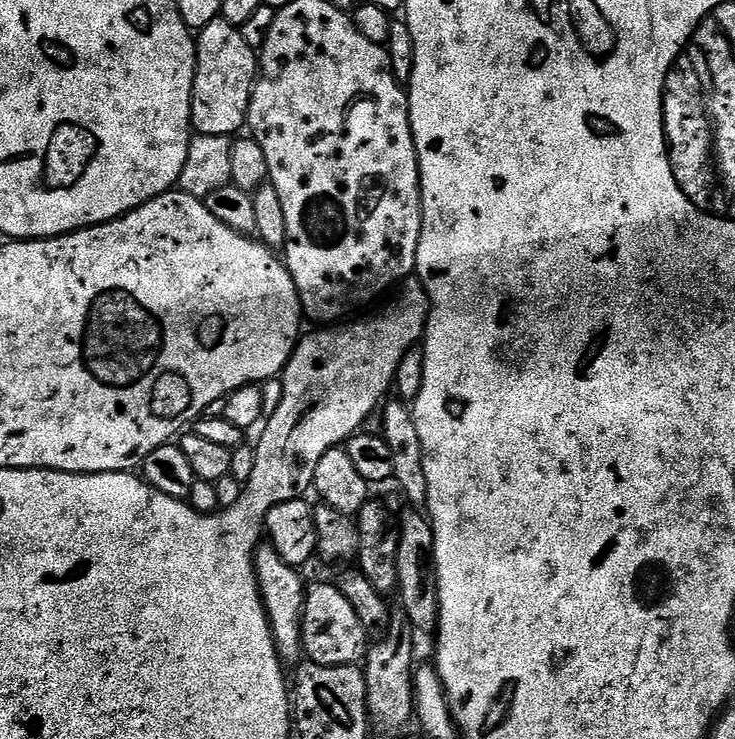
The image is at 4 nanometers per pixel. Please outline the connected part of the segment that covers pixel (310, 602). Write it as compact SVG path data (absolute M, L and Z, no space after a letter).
M335 583L316 584L307 589L304 598L304 615L300 622L300 633L304 643L303 655L313 664L322 666L346 666L347 664L359 665L365 659L370 647L370 637L358 614L354 614L354 606L346 598L346 594L340 592Z

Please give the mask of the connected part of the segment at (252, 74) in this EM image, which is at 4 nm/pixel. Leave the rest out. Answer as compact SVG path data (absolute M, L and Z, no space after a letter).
M219 18L199 29L195 42L192 127L202 136L235 137L248 119L248 103L252 101L252 90L258 79L257 53L246 46L246 38L242 38L239 28Z

